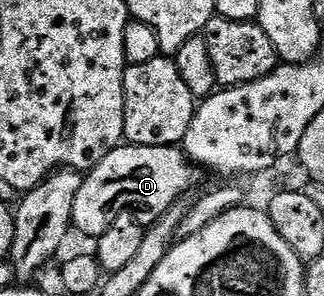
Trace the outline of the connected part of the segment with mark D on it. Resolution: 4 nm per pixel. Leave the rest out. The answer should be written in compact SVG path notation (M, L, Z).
M121 145L111 151L98 165L84 175L82 189L72 202L71 226L84 233L100 236L106 233L106 229L112 227L114 220L121 218L125 213L135 213L145 224L151 225L156 220L163 217L173 204L181 202L184 194L196 183L197 168L191 159L184 154L179 146L175 147L133 147L131 145Z

